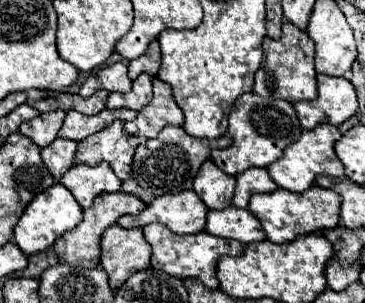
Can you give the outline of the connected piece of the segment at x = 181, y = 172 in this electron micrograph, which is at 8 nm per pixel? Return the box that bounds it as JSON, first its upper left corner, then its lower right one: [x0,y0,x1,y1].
[132,126,232,196]

